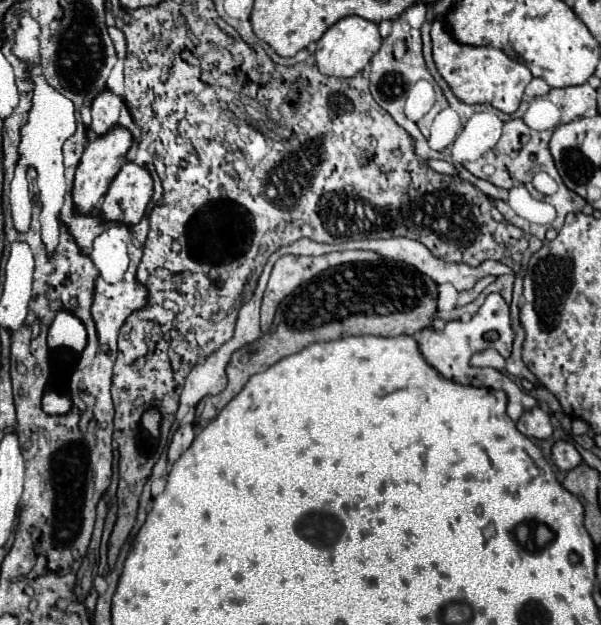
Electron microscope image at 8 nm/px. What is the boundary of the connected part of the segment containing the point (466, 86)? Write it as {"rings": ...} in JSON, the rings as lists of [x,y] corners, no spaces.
{"rings":[[[441,19],[433,21],[431,41],[433,41],[433,59],[437,71],[447,81],[447,85],[451,87],[451,91],[459,101],[469,105],[487,103],[507,113],[513,113],[519,107],[523,99],[523,91],[533,77],[523,63],[509,59],[505,53],[493,47],[469,47],[453,41],[453,37],[447,33],[445,23]]]}

